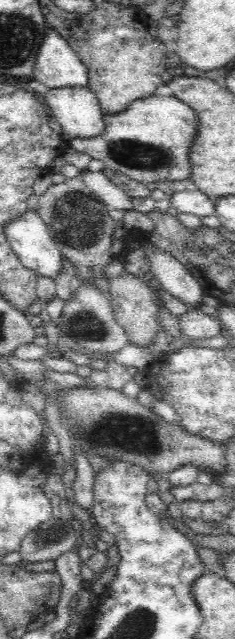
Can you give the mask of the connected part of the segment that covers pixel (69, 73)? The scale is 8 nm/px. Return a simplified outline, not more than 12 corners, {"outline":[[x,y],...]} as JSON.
{"outline":[[50,25],[29,82],[43,89],[89,84],[87,67]]}

